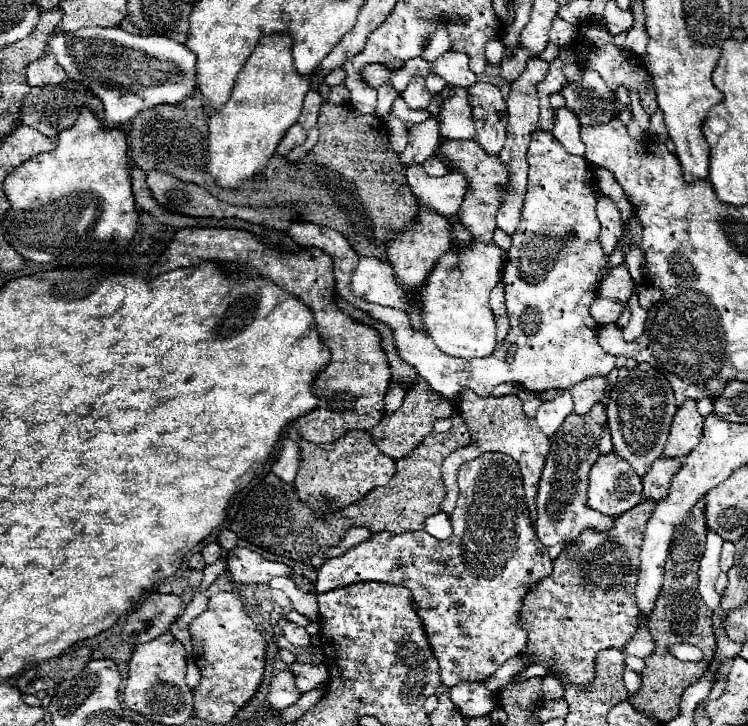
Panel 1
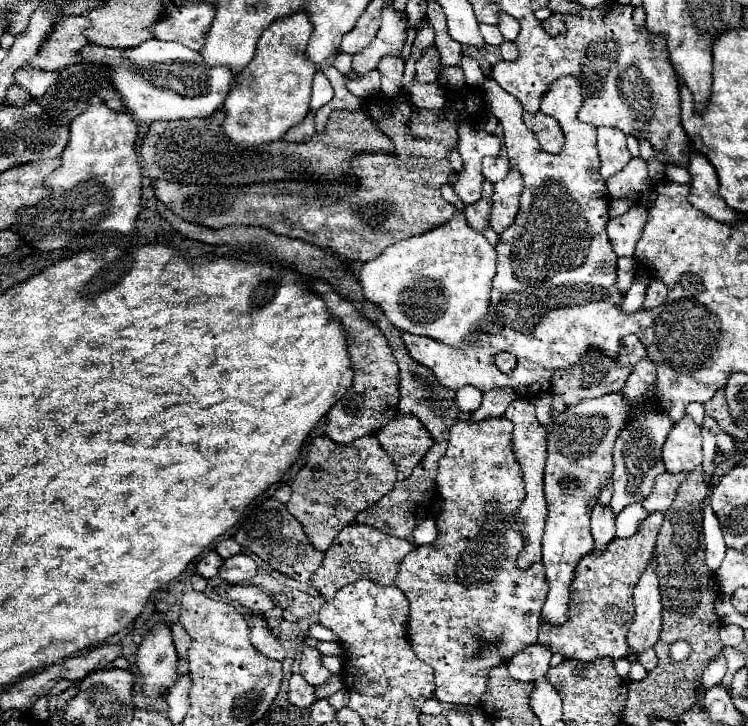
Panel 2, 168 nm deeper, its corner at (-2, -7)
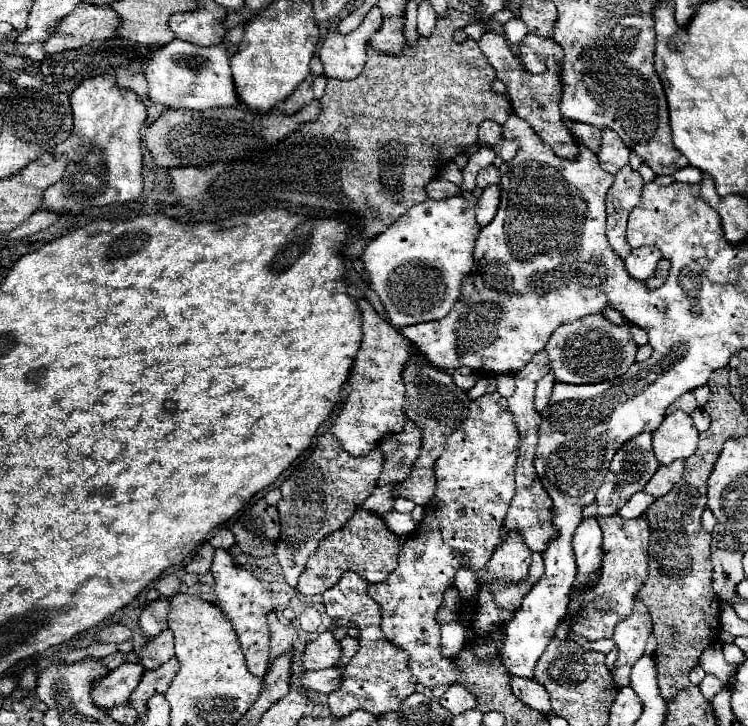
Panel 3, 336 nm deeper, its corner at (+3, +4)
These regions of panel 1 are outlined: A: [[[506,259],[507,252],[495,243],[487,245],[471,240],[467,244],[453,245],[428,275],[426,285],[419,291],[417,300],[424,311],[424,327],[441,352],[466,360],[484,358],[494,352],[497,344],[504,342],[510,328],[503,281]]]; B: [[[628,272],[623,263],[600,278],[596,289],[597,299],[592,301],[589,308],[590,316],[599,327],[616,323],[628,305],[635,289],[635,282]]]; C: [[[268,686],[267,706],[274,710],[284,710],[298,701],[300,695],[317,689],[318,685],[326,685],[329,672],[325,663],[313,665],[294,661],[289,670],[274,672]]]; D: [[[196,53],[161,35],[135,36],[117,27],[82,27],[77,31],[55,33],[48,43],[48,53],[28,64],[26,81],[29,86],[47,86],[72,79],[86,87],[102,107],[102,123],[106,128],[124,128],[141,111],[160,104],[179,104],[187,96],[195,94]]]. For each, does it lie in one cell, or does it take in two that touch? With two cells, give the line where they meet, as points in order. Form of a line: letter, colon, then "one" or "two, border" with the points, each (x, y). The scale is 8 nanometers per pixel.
A: two, border (502, 279), (493, 286), (488, 295), (489, 308), (496, 324), (495, 340), (497, 343)
B: two, border (597, 299), (607, 299), (625, 305)
C: two, border (289, 669), (294, 685), (300, 694)
D: two, border (48, 52), (55, 57), (65, 71), (67, 78)

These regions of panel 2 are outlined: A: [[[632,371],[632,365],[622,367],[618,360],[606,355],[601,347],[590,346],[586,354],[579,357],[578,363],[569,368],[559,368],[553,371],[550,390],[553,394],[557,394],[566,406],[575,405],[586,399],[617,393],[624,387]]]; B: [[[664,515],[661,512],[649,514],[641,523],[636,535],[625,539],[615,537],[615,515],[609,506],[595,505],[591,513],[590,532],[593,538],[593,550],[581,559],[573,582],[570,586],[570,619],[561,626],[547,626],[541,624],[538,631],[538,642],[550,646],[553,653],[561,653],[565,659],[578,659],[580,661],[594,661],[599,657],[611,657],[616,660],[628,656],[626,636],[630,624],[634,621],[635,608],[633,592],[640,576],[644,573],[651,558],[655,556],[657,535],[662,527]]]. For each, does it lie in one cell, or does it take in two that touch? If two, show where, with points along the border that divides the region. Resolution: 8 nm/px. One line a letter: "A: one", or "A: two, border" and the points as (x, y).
A: one
B: two, border (615, 537), (603, 550), (593, 550)

